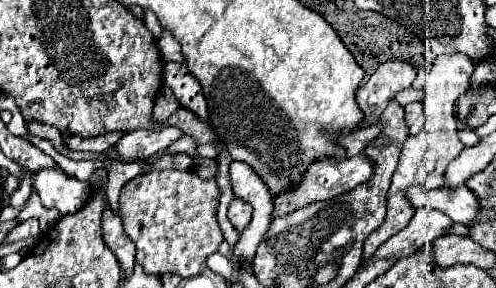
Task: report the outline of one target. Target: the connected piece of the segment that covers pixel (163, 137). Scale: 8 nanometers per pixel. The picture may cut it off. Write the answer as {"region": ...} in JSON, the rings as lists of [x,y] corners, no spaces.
{"region":[[[171,126],[165,128],[165,130],[157,130],[157,132],[153,132],[153,130],[133,130],[133,132],[123,134],[113,144],[113,148],[123,162],[143,160],[143,158],[151,158],[159,150],[167,148],[171,142],[175,142],[181,136],[183,136],[183,132],[179,132],[179,128],[171,128]]]}

